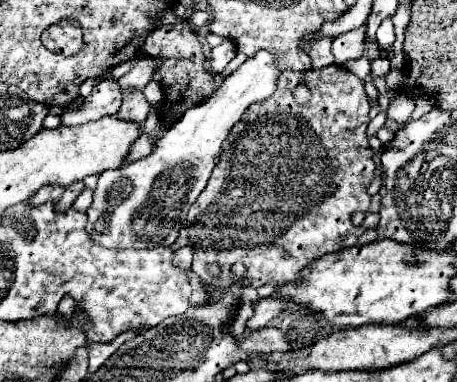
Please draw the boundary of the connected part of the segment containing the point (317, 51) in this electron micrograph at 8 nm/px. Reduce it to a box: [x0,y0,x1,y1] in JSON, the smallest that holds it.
[308,36,334,69]

